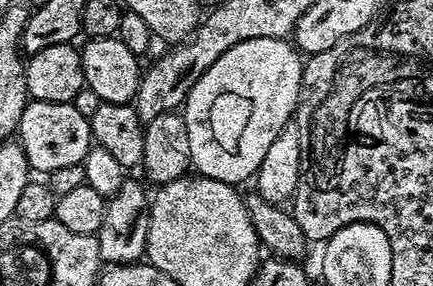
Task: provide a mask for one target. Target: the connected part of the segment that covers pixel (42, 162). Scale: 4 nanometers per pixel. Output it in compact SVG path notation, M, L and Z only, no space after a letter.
M28 101L21 112L17 131L17 141L27 157L32 171L40 170L40 175L50 176L57 168L73 168L85 162L93 147L91 120L77 112L74 102Z

